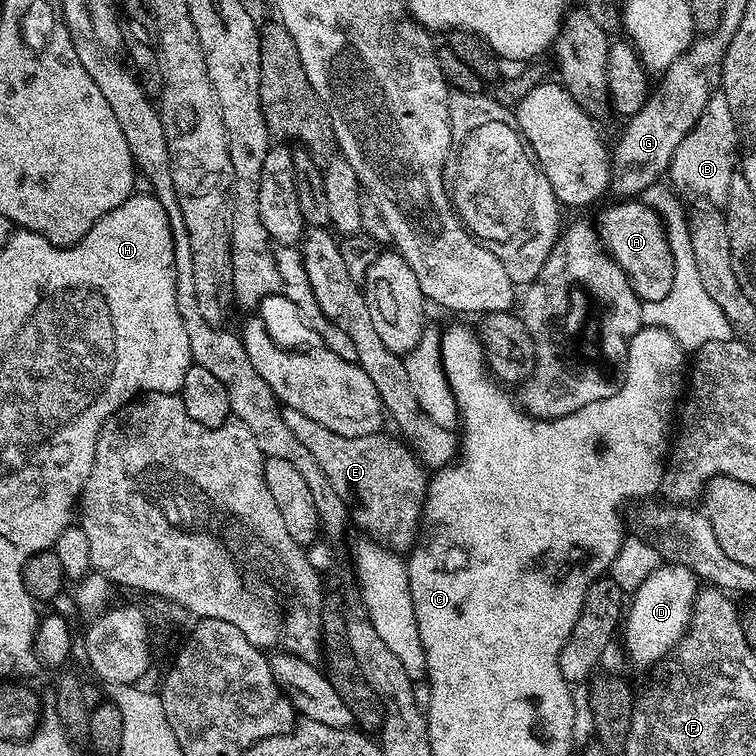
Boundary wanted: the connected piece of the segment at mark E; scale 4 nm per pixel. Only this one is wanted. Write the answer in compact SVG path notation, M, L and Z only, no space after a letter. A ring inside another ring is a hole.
M284 408L283 413L286 426L290 426L290 434L294 434L306 450L310 450L314 462L322 466L322 474L330 486L334 486L344 499L351 523L356 523L367 539L375 540L394 552L407 553L418 539L430 479L413 451L399 439L396 441L380 432L348 438L334 434L334 430L326 430L326 426L314 422L314 418L298 414L298 410L293 408Z

